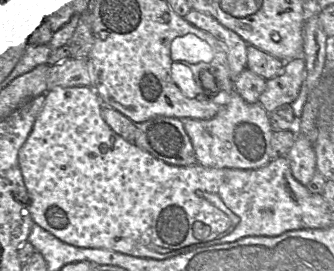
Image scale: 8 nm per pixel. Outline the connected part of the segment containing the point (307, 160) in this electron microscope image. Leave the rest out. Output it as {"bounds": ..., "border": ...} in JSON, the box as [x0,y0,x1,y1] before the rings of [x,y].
{"bounds":[285,134,317,186],"border":[[[297,134],[293,146],[285,155],[293,177],[305,186],[317,173],[316,153],[312,144],[304,135]]]}

